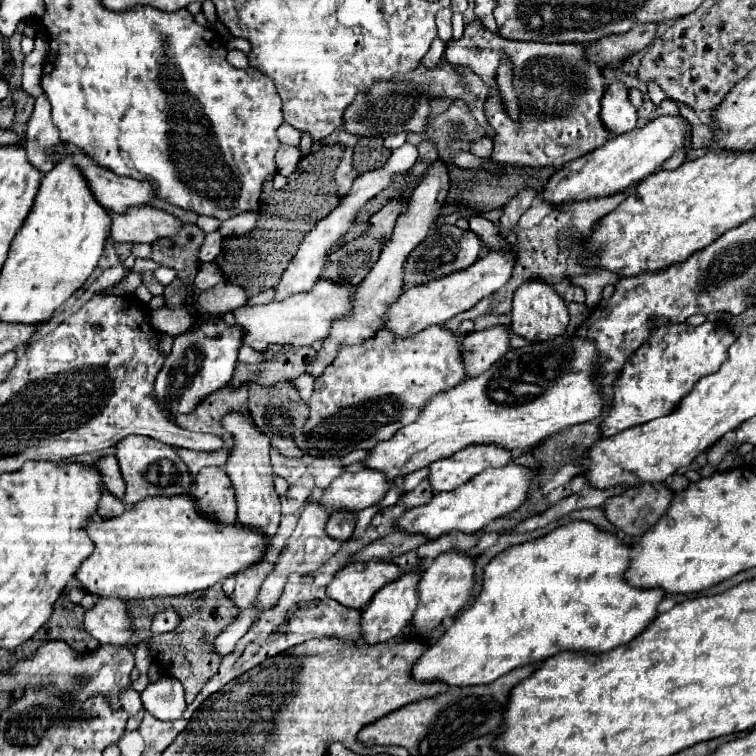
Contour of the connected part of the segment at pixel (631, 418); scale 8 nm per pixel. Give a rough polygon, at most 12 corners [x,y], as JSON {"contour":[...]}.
{"contour":[[726,322],[670,324],[628,358],[602,434],[674,412],[720,368]]}

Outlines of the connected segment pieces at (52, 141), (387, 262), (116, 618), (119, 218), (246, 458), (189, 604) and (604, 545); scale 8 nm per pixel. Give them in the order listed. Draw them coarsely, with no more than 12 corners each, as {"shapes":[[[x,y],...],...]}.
{"shapes":[[[40,94],[27,124],[28,160],[44,174],[56,162],[60,130]],[[438,158],[400,212],[378,262],[358,284],[356,312],[338,320],[308,366],[384,326],[404,294],[404,264],[428,236],[450,190]],[[100,598],[84,628],[100,644],[130,646],[128,600]],[[154,206],[112,216],[114,242],[176,236],[182,220]],[[228,412],[232,434],[224,472],[238,522],[270,538],[280,498],[270,464],[270,438],[248,414]],[[216,584],[174,598],[180,624],[150,640],[162,674],[178,678],[186,702],[218,672],[214,640],[240,608]],[[574,520],[500,552],[414,678],[490,684],[606,652],[666,592]]]}

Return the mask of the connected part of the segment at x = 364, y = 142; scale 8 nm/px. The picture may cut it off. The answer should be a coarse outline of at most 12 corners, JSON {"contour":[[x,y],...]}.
{"contour":[[360,138],[354,150],[358,172],[378,168],[390,150],[382,140]]}

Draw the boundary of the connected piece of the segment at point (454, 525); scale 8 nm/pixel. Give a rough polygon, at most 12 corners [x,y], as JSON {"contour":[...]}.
{"contour":[[486,468],[400,518],[432,540],[482,530],[528,500],[538,470]]}

